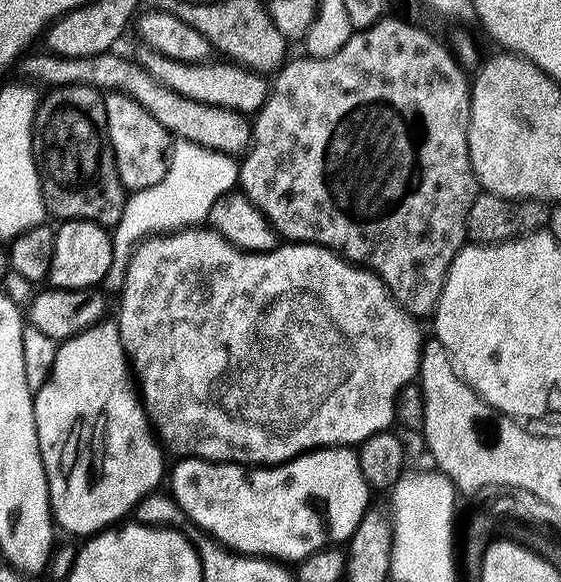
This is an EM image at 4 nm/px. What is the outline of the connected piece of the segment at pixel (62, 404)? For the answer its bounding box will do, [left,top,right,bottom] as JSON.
[34,318,166,538]

